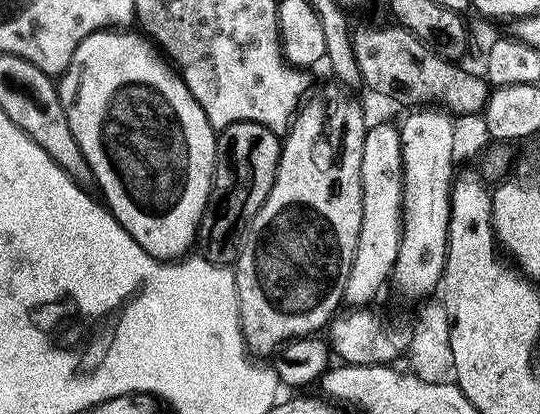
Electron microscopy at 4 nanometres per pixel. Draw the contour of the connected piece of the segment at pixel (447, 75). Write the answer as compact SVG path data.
M387 22L380 26L372 26L370 24L362 24L358 28L354 28L351 33L353 52L358 64L361 83L368 86L370 92L375 95L388 95L397 101L400 106L412 104L408 106L443 106L453 117L472 116L483 113L490 85L483 75L475 76L472 72L460 68L459 63L444 60L434 50L430 50L418 38L414 38L414 34L410 34L410 30L400 27L395 22Z

